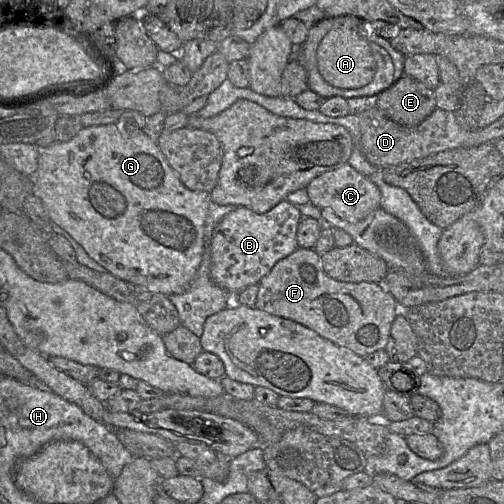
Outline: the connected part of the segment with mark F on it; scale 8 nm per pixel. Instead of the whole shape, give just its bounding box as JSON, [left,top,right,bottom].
[257,247,401,357]

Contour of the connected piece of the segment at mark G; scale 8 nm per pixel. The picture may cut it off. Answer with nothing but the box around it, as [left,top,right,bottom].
[33,123,212,296]

